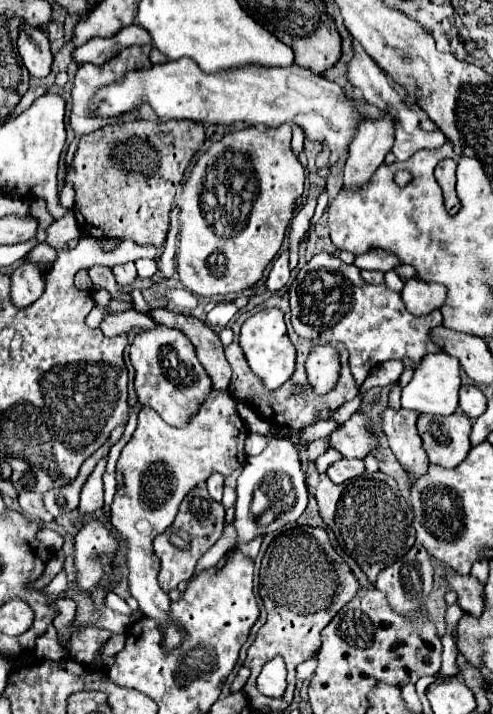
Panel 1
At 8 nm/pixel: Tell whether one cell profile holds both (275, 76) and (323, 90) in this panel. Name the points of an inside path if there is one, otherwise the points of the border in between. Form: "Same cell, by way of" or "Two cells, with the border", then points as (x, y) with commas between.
Same cell, by way of (292, 75)

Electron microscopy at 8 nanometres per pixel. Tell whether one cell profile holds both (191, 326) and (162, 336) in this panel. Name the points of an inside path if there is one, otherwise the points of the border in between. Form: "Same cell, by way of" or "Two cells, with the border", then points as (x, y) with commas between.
Two cells, with the border (158, 325), (178, 329), (185, 333), (189, 341), (195, 346), (197, 359), (207, 372), (211, 387)

